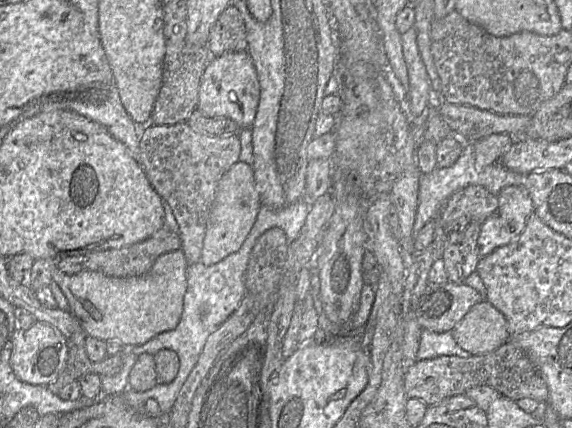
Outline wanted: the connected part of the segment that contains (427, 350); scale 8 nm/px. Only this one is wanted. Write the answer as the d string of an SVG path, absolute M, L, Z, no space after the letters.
M423 329L417 360L433 359L440 356L458 356L461 358L471 356L463 350L454 340L452 332L434 332Z

